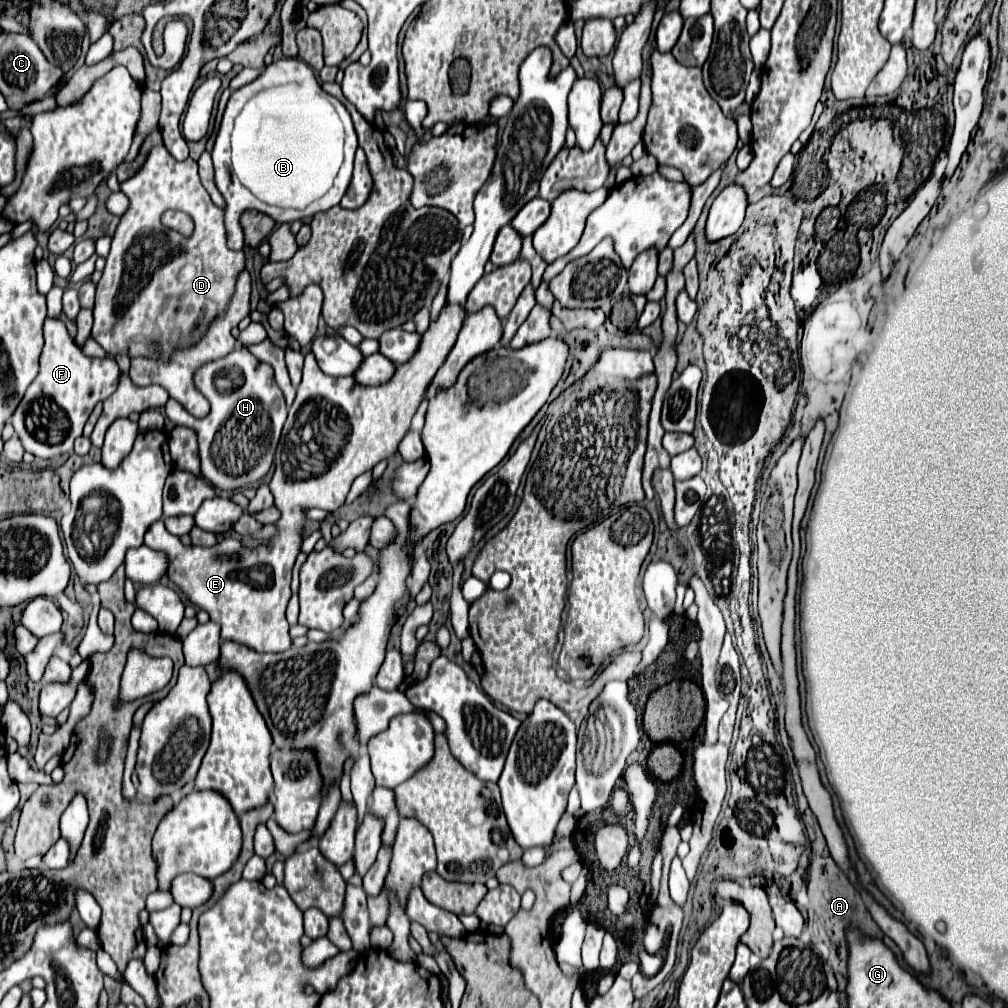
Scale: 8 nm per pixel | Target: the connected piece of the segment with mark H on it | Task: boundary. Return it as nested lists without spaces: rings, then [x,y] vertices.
[[[236,347],[226,357],[204,363],[194,373],[194,385],[210,403],[210,413],[204,419],[194,419],[174,399],[168,399],[164,409],[174,425],[186,425],[198,431],[200,471],[204,479],[222,491],[236,491],[260,481],[272,467],[282,425],[288,415],[272,367],[260,363],[248,349]]]

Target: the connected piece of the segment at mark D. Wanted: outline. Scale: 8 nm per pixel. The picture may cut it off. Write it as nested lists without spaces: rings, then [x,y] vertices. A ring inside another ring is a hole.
[[[156,145],[150,149],[144,165],[130,179],[120,183],[120,191],[128,197],[130,207],[120,217],[102,279],[96,285],[92,339],[112,357],[120,353],[128,357],[168,357],[172,353],[170,347],[190,347],[196,343],[196,339],[200,339],[208,329],[210,321],[224,311],[232,297],[236,275],[240,273],[240,251],[226,247],[222,209],[216,207],[204,191],[196,171],[196,161],[176,161],[164,145]],[[168,209],[186,211],[194,219],[196,229],[190,239],[162,227],[160,217]]]

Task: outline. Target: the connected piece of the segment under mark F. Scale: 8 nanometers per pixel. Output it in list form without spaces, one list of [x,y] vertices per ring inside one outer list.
[[[46,319],[44,323],[44,349],[40,355],[40,373],[34,379],[34,383],[28,387],[24,399],[20,401],[20,407],[16,409],[16,415],[12,415],[12,425],[16,435],[20,437],[24,449],[32,453],[38,459],[50,459],[54,455],[62,455],[72,451],[74,439],[82,435],[82,429],[94,409],[94,405],[102,399],[108,399],[118,385],[120,369],[112,357],[106,359],[92,359],[86,357],[70,337],[66,325],[58,319]]]

